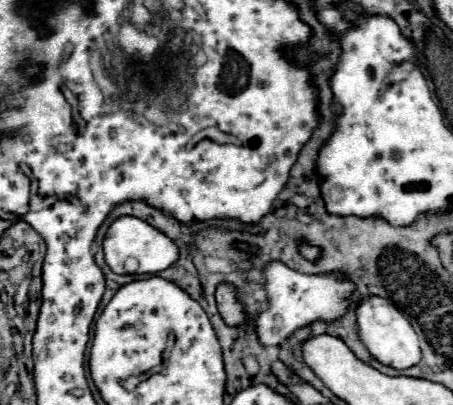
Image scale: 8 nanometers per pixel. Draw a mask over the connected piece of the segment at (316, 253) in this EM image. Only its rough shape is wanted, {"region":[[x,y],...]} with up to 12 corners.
{"region":[[301,242],[299,254],[309,262],[323,256],[319,246]]}

